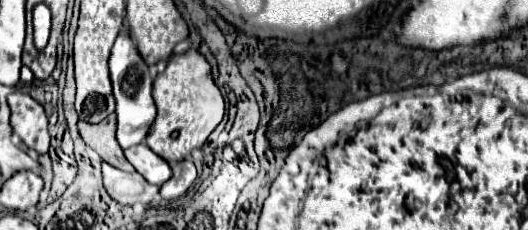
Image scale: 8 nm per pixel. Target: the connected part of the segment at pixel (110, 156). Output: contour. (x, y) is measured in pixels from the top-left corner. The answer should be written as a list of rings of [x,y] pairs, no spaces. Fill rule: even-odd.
[[[112,113],[108,119],[104,119],[98,125],[90,125],[86,121],[78,121],[80,137],[88,147],[92,147],[106,163],[110,163],[116,169],[132,173],[134,167],[126,161],[122,147],[116,141],[116,115]]]

